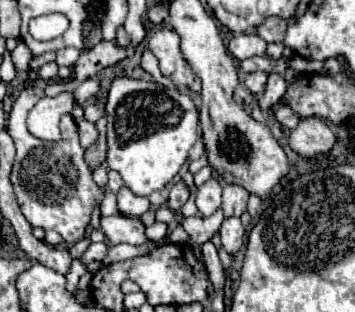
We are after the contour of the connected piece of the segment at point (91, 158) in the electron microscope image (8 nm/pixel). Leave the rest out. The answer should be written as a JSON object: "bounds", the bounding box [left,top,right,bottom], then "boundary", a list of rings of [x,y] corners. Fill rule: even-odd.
{"bounds":[84,115,106,171],"boundary":[[[106,115],[104,117],[100,117],[96,123],[96,129],[98,129],[98,139],[96,139],[96,143],[94,145],[90,145],[88,149],[86,149],[86,153],[84,153],[84,159],[86,159],[86,165],[94,171],[94,169],[98,169],[98,165],[102,163],[102,161],[106,161]]]}

